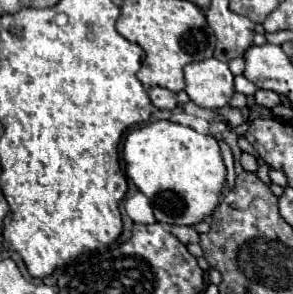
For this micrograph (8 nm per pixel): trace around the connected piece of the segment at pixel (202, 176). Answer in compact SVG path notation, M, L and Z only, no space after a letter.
M169 121L149 123L149 125L129 131L129 135L125 137L125 145L123 145L123 159L127 163L127 167L125 167L127 175L137 185L137 189L149 199L149 203L153 207L153 215L155 215L157 223L161 223L161 225L193 227L193 225L201 223L207 215L211 215L221 199L227 169L223 165L219 145L217 145L215 137L211 137L211 135L201 135L191 127L179 125L179 123L169 123Z

